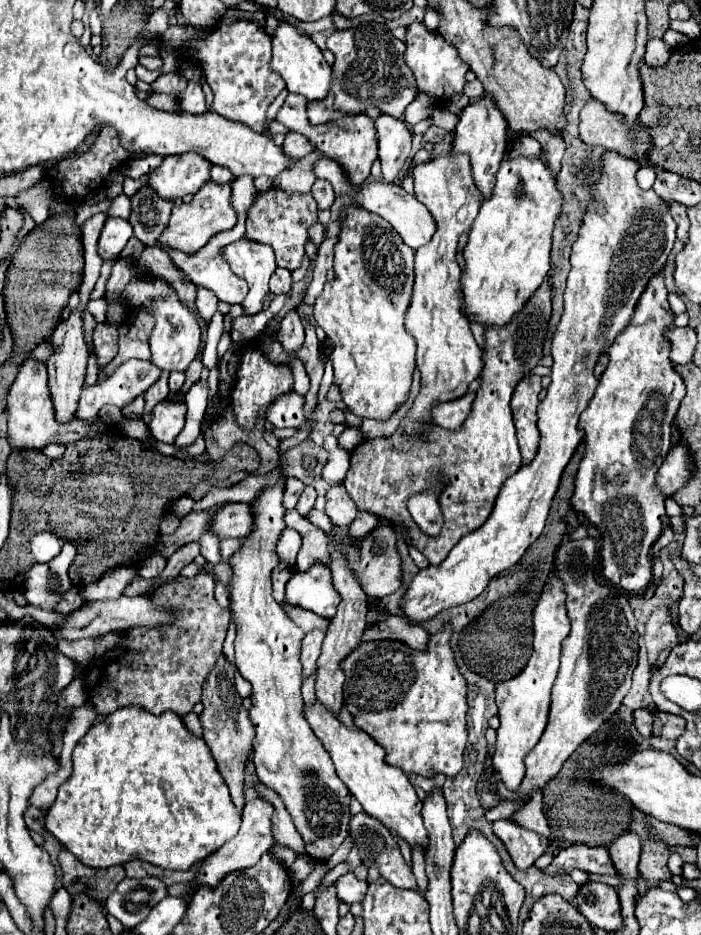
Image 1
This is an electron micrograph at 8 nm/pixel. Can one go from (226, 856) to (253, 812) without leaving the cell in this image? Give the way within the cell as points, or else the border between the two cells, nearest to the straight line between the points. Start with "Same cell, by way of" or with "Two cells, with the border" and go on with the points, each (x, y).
Same cell, by way of (236, 841)

